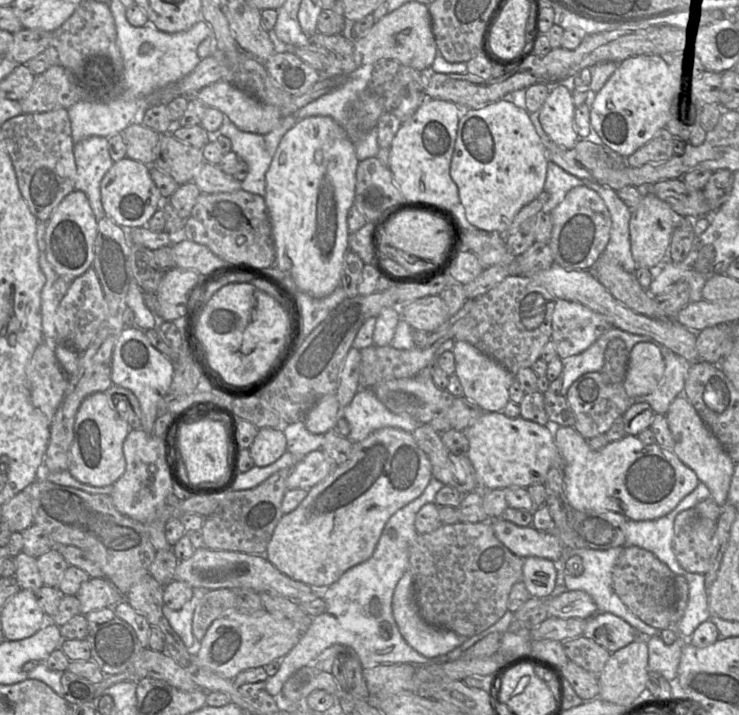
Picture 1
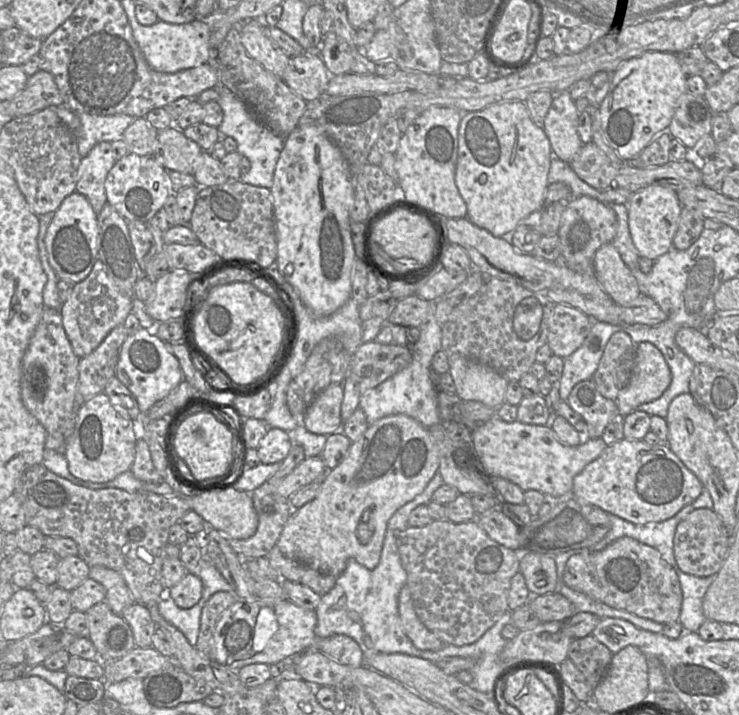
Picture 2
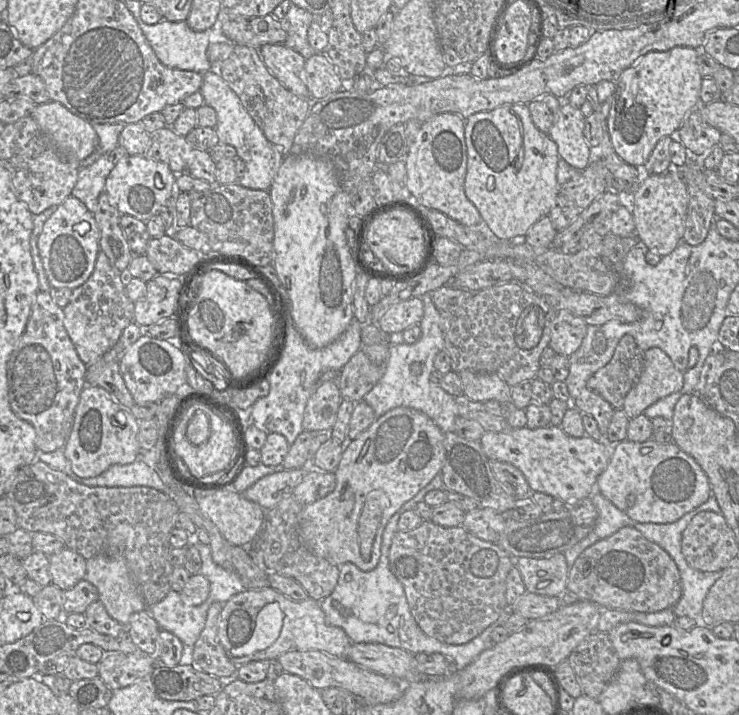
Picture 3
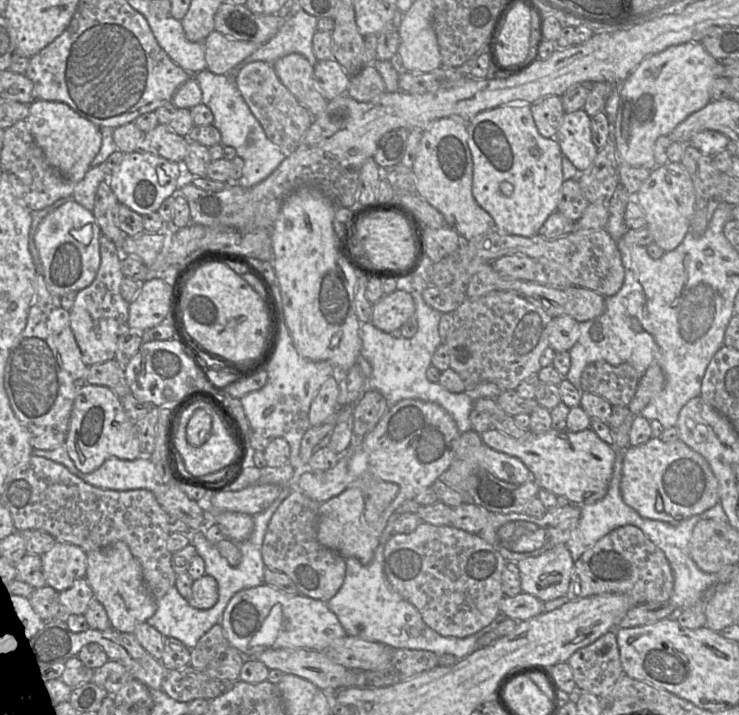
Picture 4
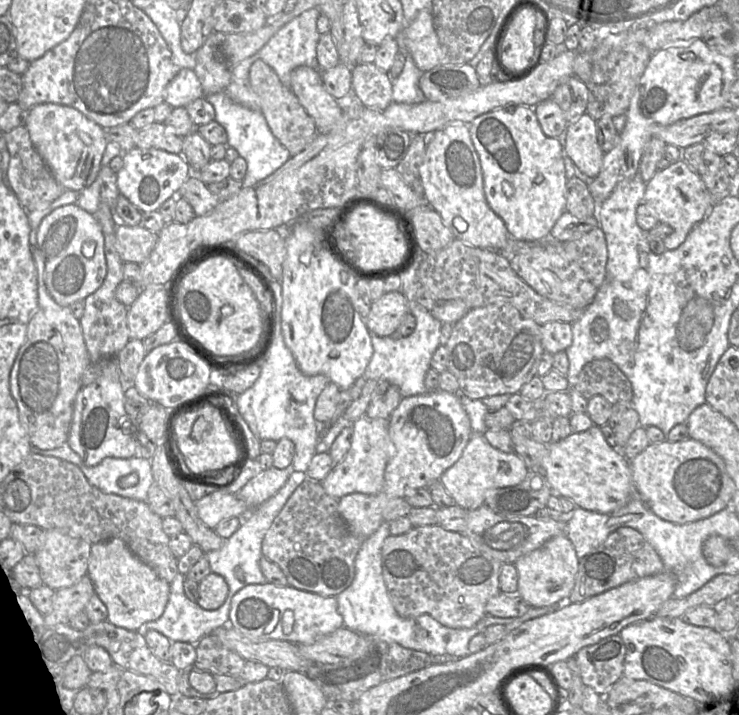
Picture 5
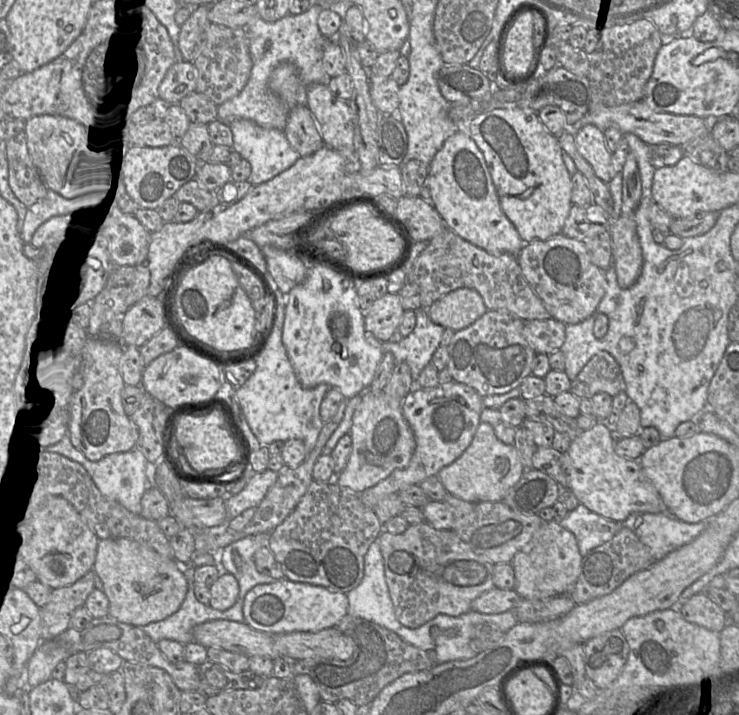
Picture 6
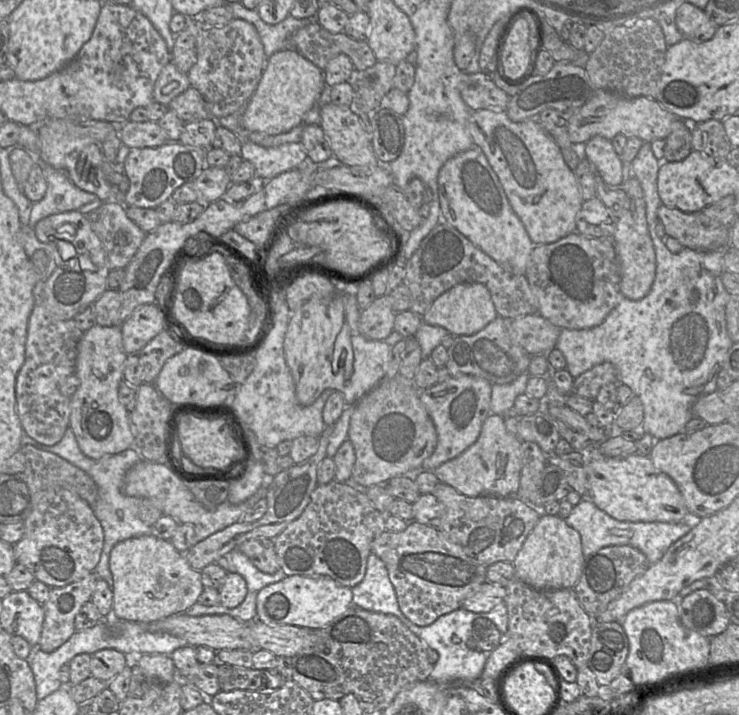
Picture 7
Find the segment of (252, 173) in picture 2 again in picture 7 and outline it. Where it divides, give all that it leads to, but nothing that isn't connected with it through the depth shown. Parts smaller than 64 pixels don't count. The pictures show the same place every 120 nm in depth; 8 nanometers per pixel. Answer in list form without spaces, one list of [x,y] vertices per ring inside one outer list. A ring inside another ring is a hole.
[[[242,140],[241,157],[242,160],[250,161],[255,166],[256,175],[265,181],[284,172],[298,169],[308,161],[301,142],[266,148],[249,140]]]

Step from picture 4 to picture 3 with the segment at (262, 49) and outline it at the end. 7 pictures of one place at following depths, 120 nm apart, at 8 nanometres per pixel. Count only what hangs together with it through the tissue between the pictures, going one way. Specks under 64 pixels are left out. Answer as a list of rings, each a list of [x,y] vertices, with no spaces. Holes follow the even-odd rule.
[[[291,4],[287,14],[281,19],[281,26],[287,33],[283,44],[305,59],[316,53],[308,41],[308,29],[314,20],[317,20],[314,15],[294,4]]]

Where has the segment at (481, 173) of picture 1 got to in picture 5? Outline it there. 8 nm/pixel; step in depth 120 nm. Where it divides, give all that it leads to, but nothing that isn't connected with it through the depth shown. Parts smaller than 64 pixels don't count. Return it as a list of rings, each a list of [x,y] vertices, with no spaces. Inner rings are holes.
[[[518,105],[504,106],[476,117],[469,127],[483,173],[484,193],[490,208],[504,221],[511,238],[525,242],[544,241],[566,211],[565,174],[562,137],[547,137],[533,109]]]

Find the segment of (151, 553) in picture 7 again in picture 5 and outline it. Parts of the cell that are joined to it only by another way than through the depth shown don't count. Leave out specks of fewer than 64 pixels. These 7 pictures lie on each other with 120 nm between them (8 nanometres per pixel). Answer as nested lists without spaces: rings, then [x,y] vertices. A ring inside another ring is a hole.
[[[120,538],[91,545],[87,575],[94,585],[95,594],[108,610],[107,620],[129,631],[143,631],[146,623],[163,614],[170,594],[170,584],[140,560]]]

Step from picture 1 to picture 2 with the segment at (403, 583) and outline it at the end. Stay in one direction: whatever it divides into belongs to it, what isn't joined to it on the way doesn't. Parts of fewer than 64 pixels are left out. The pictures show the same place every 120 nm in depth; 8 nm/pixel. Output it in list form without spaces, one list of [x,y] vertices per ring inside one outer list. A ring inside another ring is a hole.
[[[407,584],[402,587],[398,596],[398,613],[406,636],[419,650],[438,651],[445,643],[429,631],[419,620],[412,604]]]

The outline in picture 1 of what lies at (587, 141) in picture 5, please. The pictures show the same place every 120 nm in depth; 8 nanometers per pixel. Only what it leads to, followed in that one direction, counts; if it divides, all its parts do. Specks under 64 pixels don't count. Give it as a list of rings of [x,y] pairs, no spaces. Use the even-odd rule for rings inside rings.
[[[569,83],[550,86],[543,106],[537,112],[547,136],[560,148],[571,149],[580,139],[574,128],[575,105]]]

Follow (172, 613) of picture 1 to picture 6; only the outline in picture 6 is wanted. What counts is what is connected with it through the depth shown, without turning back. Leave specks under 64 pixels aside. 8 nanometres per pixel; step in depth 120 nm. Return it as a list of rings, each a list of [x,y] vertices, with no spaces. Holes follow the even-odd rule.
[[[182,566],[188,581],[188,591],[179,610],[164,620],[140,627],[156,644],[162,639],[169,639],[186,645],[194,641],[193,629],[195,626],[211,620],[229,620],[226,617],[228,611],[222,613],[225,610],[219,611],[196,599],[193,571],[197,567]]]

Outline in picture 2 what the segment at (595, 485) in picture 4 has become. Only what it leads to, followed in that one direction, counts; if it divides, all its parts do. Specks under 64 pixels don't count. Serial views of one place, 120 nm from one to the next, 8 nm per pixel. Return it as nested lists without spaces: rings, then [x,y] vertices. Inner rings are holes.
[[[498,416],[472,431],[472,444],[491,478],[505,478],[523,491],[536,490],[550,499],[571,496],[574,477],[607,447],[601,437],[584,438],[578,446],[568,446],[558,440],[549,421],[545,425],[532,425],[520,421],[505,422]]]

